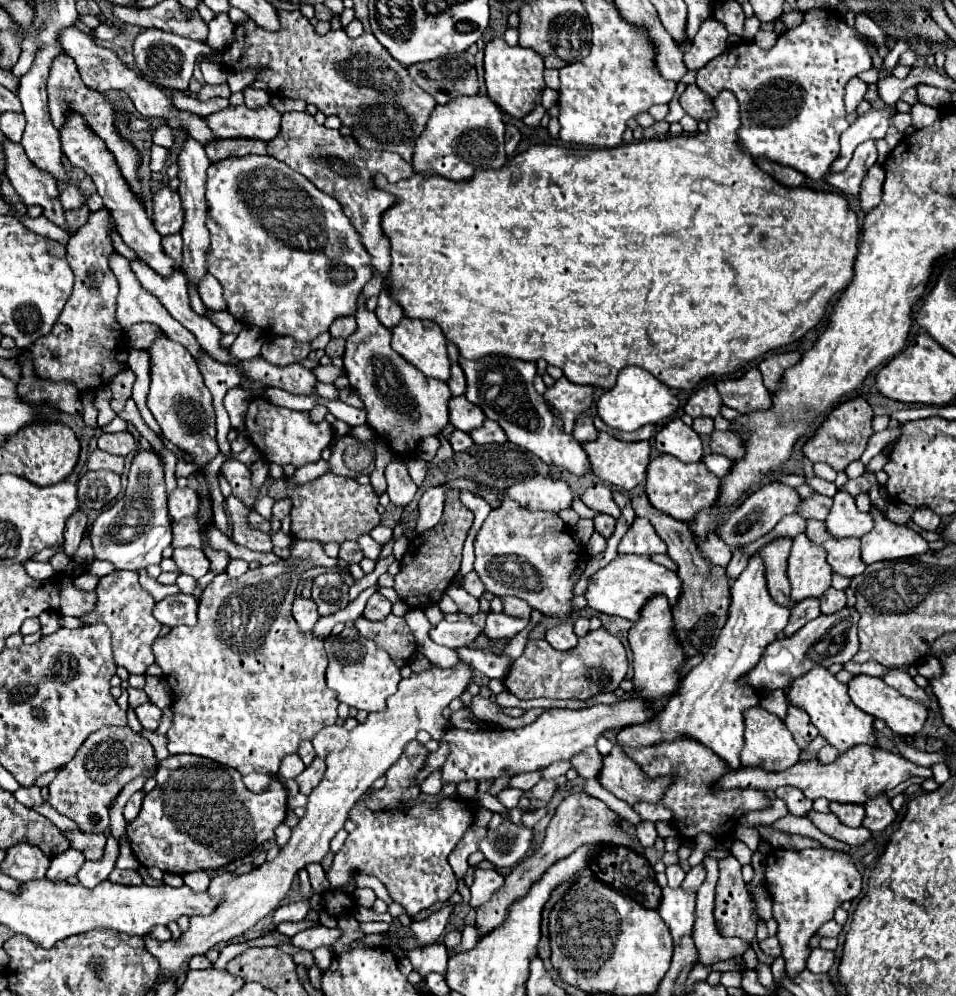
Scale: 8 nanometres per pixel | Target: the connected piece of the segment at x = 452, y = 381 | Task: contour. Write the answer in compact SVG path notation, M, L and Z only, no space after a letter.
M453 364L451 366L451 378L449 378L449 388L453 392L453 396L463 396L465 390L467 390L467 380L465 380L465 374L461 372L461 366L459 364Z

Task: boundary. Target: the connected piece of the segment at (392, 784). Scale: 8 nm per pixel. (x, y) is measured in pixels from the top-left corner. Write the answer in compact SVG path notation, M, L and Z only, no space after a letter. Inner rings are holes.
M411 740L401 758L397 760L397 764L393 764L387 770L387 784L381 790L373 790L369 792L365 798L361 798L353 810L349 812L349 820L355 822L357 830L349 832L343 848L335 854L333 866L327 870L327 880L331 884L331 890L339 890L343 888L349 880L351 874L355 872L363 872L363 874L371 874L375 878L379 878L391 898L395 902L399 902L407 914L413 918L419 910L425 910L429 906L433 906L435 902L447 900L455 890L457 890L457 878L447 862L447 856L451 852L451 848L455 848L459 844L459 840L465 836L467 828L473 826L475 822L475 808L471 800L463 800L457 794L455 796L443 796L437 798L435 802L421 802L419 796L423 794L419 784L417 784L417 774L425 768L427 764L427 748L423 744L419 744L417 740Z

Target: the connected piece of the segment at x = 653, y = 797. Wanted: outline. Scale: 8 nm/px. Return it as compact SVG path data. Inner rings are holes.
M617 744L613 746L613 752L609 756L603 756L603 766L599 770L597 780L603 788L607 788L631 806L639 800L659 802L671 782L669 778L649 780Z

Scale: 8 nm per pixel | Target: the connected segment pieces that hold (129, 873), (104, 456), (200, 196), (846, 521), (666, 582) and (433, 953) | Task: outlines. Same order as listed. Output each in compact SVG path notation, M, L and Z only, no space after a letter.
M113 870L109 874L109 880L111 882L117 882L117 884L133 884L133 886L139 886L143 884L143 876L137 872L137 870Z
M99 448L89 456L89 462L87 462L89 470L111 470L115 474L123 474L123 464L125 464L123 456L113 456Z
M185 132L185 140L183 140L183 148L177 156L177 164L179 164L179 196L181 196L181 204L185 210L185 224L181 228L181 236L183 236L183 266L181 270L189 276L189 280L193 284L197 284L201 280L201 276L205 276L205 252L209 248L209 232L205 228L205 218L207 218L207 204L205 204L205 172L211 166L207 154L205 154L205 146L197 140L193 140L187 132Z
M839 490L833 496L833 500L835 500L835 504L831 508L831 514L825 520L825 526L833 536L837 536L837 538L857 536L857 538L861 538L873 530L873 526L875 526L873 516L869 512L861 512L855 506L855 498L849 492Z
M619 554L605 568L601 568L593 576L589 576L587 590L583 596L585 596L587 606L591 610L613 614L613 616L623 616L629 620L637 620L641 606L645 604L645 600L649 596L665 594L673 606L677 602L679 592L681 592L681 580L679 580L677 572L671 572L665 566L651 562L647 556Z
M431 944L425 948L413 948L407 952L407 958L413 964L413 970L421 974L423 978L429 976L431 972L445 974L445 964L447 964L447 948L443 944Z

